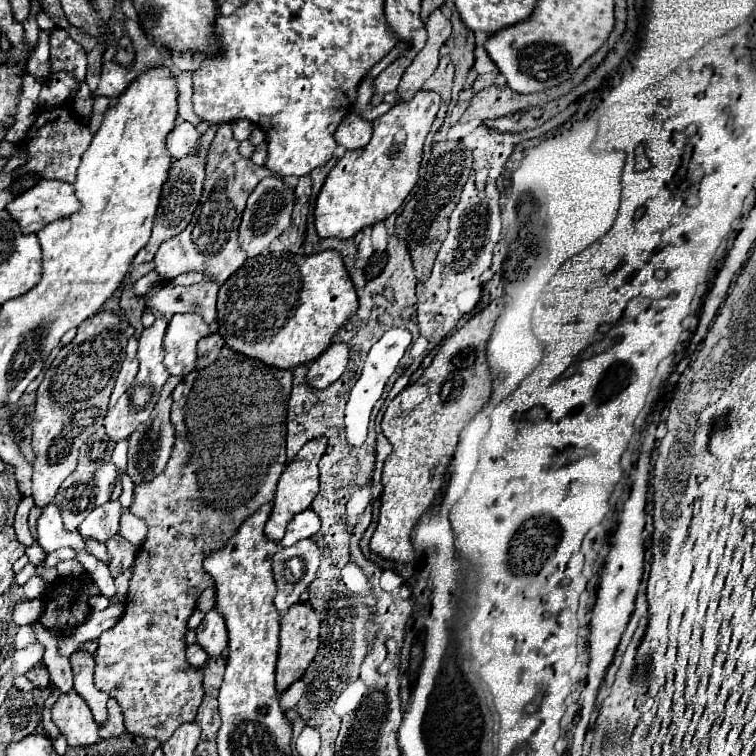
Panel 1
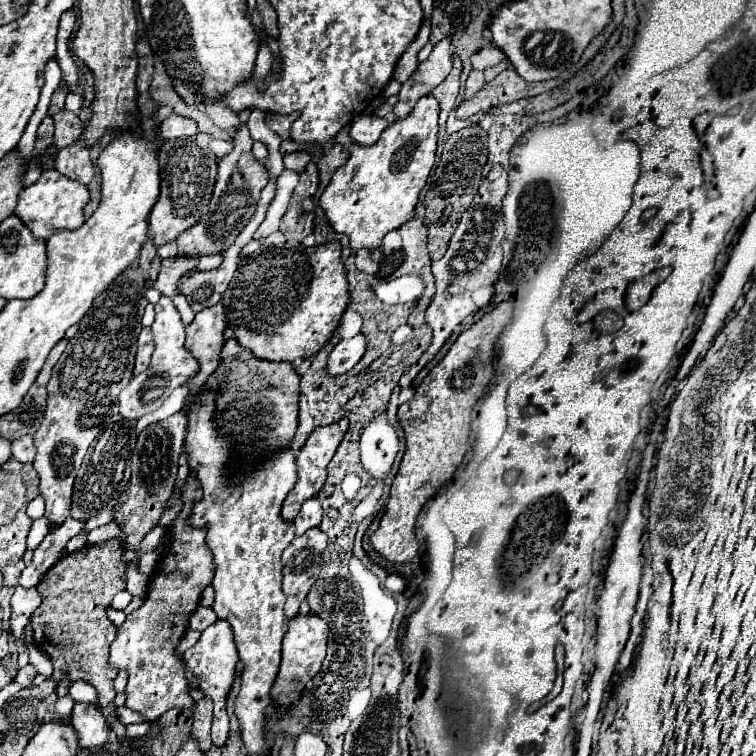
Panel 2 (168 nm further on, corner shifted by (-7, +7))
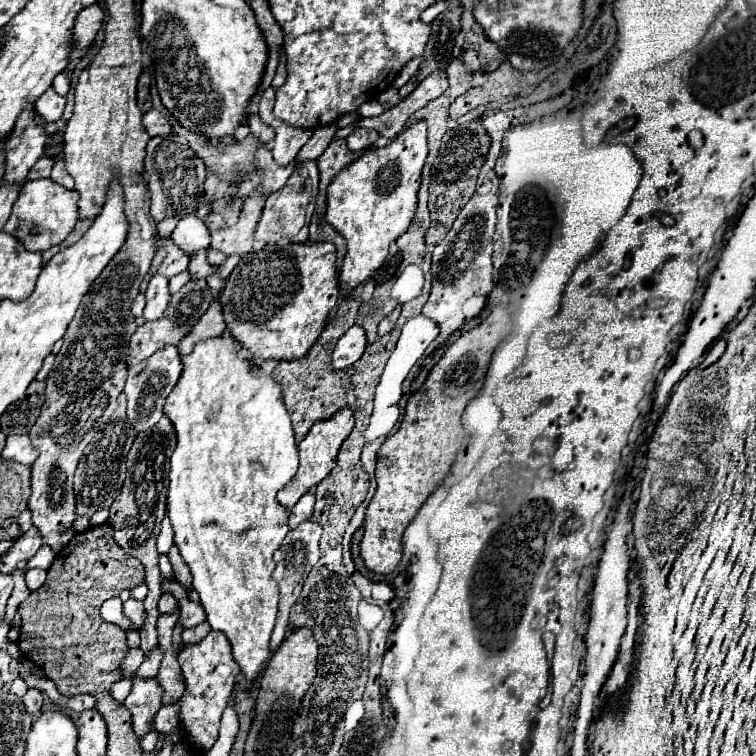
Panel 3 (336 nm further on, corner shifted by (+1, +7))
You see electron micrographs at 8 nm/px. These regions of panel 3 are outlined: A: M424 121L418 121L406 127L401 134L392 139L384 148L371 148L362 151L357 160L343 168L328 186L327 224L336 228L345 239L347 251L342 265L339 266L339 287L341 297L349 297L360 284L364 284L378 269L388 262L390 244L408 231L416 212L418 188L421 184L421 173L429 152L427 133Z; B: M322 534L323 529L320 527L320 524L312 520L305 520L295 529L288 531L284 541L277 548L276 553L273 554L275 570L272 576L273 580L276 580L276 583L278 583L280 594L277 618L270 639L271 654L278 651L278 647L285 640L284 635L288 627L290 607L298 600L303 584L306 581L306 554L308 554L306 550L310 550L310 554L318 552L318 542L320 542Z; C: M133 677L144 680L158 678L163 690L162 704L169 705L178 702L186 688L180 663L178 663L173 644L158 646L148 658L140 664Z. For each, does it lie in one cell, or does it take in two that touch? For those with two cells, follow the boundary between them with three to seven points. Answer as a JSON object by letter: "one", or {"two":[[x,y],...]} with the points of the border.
{"A":"one","B":"one","C":{"two":[[160,648],[163,650],[162,659],[155,676]]}}

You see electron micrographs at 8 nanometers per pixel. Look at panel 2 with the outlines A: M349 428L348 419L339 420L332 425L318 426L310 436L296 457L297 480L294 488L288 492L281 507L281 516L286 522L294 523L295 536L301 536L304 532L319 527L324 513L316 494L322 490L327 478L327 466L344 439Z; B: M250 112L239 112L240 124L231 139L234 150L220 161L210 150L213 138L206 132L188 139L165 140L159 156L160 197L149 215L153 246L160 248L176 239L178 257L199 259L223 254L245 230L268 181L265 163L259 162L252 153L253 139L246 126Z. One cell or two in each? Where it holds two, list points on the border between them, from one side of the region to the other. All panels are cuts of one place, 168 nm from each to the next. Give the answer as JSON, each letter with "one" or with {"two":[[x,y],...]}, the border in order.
{"A":{"two":[[315,497],[309,497],[301,504],[300,509],[292,520],[293,522]]},"B":{"two":[[217,161],[216,178],[207,203],[207,209],[195,223],[174,238]]}}

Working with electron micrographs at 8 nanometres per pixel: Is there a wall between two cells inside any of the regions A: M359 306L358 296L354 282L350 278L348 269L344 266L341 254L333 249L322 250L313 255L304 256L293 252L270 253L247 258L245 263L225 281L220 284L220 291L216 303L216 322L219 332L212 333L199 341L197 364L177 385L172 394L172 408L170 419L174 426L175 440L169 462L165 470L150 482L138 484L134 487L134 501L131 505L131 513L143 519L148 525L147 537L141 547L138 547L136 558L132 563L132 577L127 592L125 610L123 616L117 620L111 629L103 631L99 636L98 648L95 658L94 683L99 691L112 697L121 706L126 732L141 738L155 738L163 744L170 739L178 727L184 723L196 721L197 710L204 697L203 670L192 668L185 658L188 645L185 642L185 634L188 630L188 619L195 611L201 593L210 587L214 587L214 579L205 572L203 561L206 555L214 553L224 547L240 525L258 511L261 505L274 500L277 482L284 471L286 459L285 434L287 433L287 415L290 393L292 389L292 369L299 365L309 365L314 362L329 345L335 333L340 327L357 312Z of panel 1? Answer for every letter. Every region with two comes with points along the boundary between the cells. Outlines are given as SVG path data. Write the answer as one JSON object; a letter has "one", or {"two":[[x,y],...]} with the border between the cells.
{"A":{"two":[[219,332],[218,334],[237,352],[277,368],[291,370]]}}

